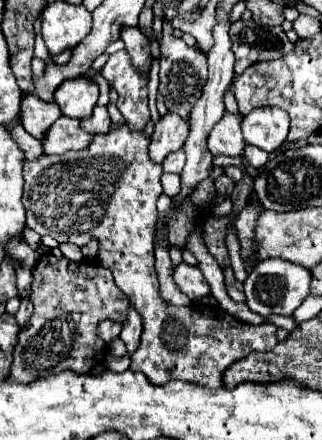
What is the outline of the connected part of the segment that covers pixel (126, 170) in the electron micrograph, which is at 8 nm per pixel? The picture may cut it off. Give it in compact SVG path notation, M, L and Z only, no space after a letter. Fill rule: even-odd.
M126 126L110 128L108 134L98 134L92 138L90 146L78 152L68 152L64 156L42 156L36 160L24 160L24 196L22 204L26 210L26 226L40 236L52 236L58 242L72 242L84 246L92 238L100 244L102 266L114 272L116 286L128 296L132 306L138 310L144 322L144 332L138 350L130 356L130 368L142 372L152 384L166 384L170 380L184 380L206 388L220 388L224 370L248 356L254 350L272 350L278 344L277 327L274 324L252 325L236 320L220 306L172 306L160 296L160 284L154 270L154 222L158 220L156 200L162 194L160 174L162 166L150 162L148 156L150 138L142 132L132 134Z

